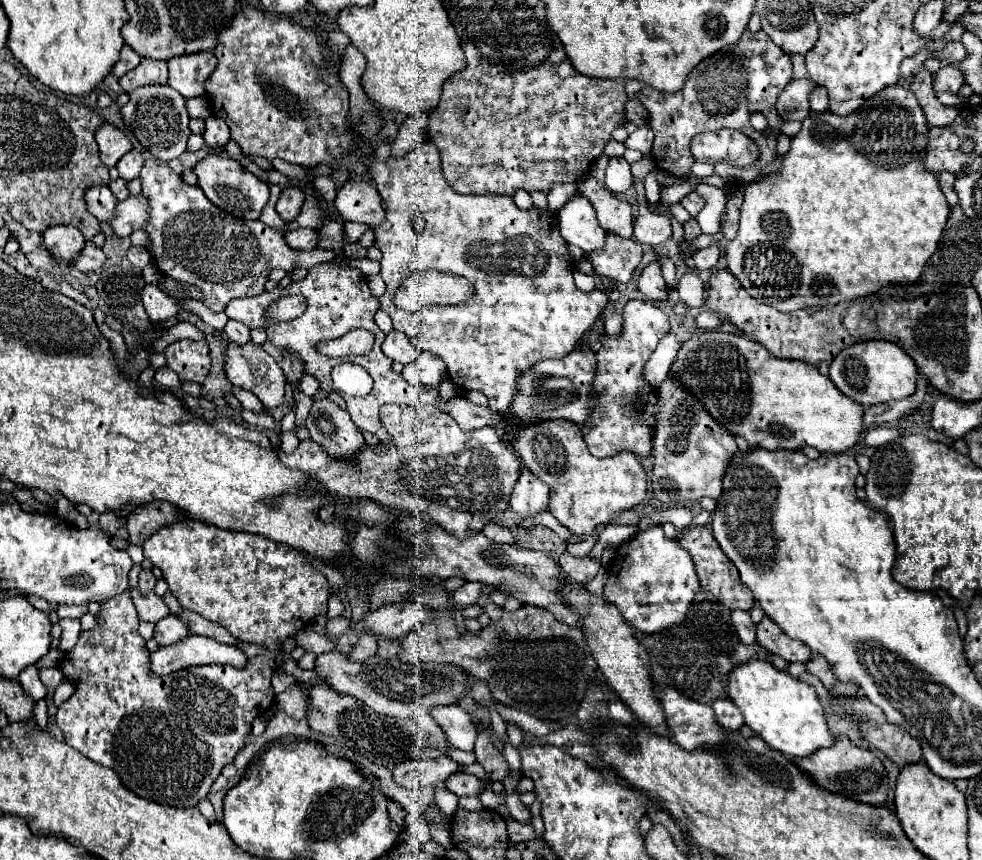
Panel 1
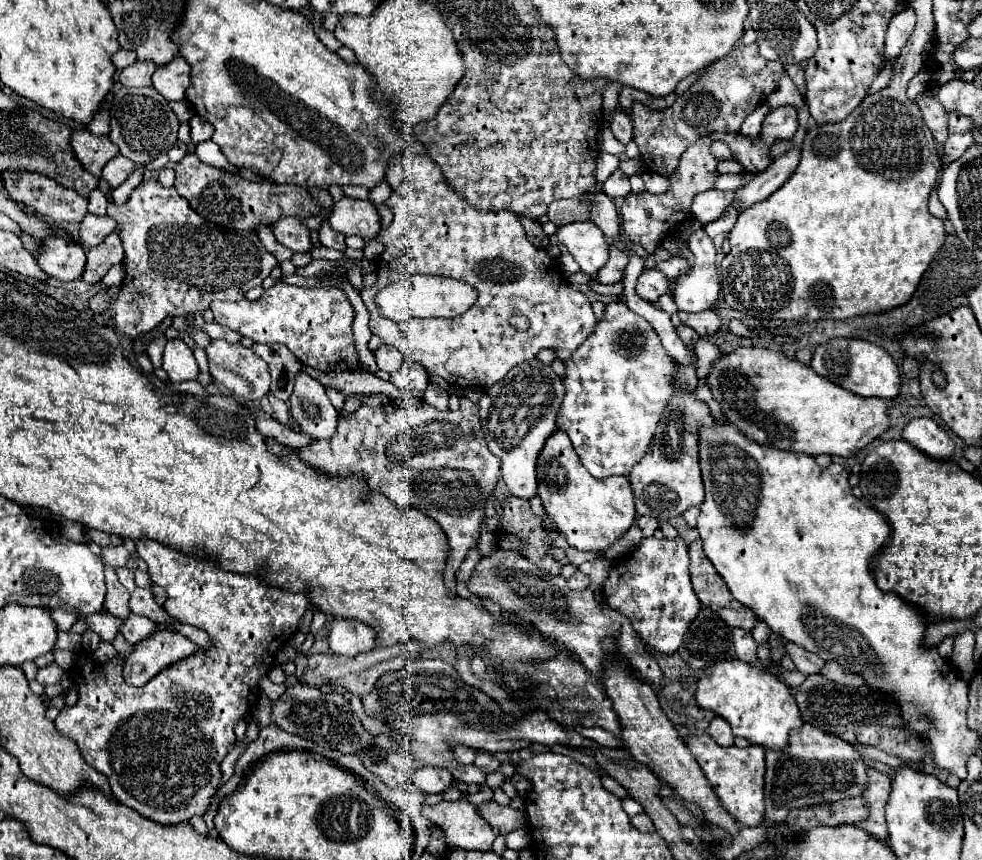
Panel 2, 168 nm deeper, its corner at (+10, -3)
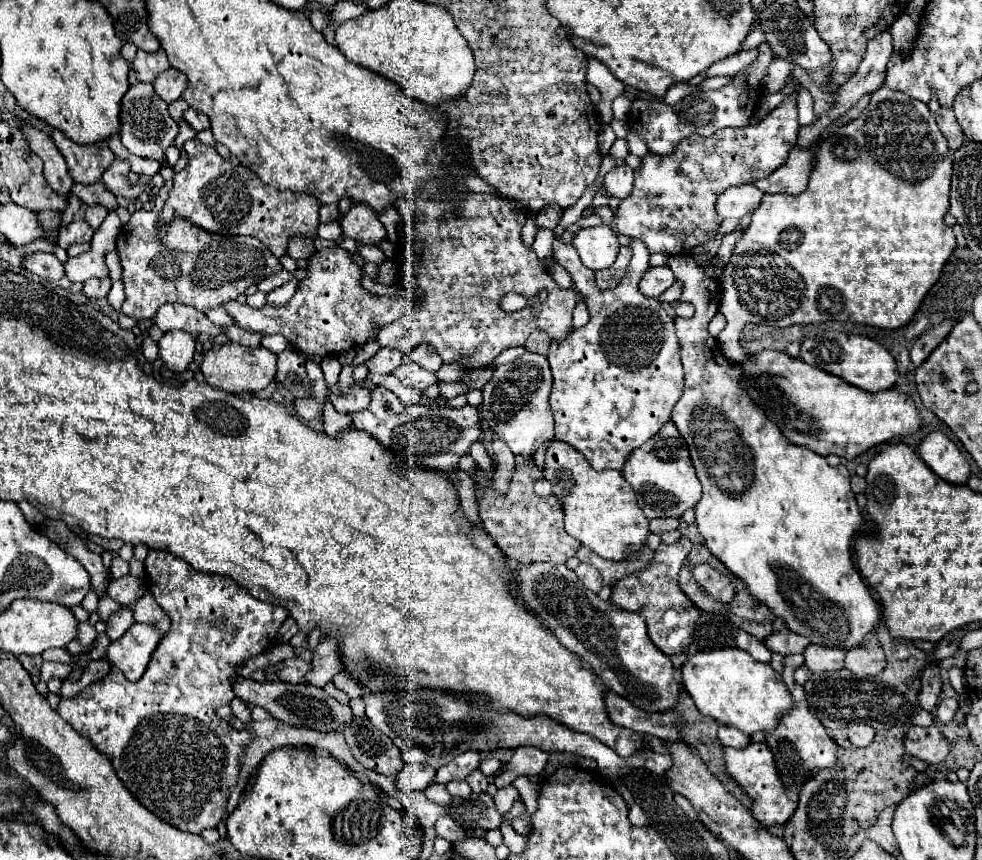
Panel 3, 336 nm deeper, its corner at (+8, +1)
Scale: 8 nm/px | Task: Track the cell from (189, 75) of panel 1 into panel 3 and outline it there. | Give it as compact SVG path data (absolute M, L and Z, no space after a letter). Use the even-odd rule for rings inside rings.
M167 69L165 73L161 73L155 81L153 81L155 93L165 101L165 103L173 103L181 97L181 93L187 87L187 77L177 71L177 69Z

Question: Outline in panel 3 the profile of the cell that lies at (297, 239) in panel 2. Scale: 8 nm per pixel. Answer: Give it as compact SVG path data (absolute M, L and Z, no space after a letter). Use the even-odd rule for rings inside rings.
M293 239L289 243L289 255L293 259L309 259L315 253L315 245L309 239Z

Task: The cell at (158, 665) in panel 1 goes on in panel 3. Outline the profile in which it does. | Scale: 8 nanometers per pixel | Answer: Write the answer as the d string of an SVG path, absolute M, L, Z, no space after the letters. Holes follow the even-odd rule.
M135 623L121 639L109 643L105 657L113 667L121 669L129 681L137 681L145 673L151 653L161 637L163 633L159 629Z

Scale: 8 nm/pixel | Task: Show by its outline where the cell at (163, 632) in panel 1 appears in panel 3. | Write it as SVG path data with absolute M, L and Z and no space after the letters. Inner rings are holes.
M119 609L115 611L107 621L105 621L107 629L105 629L105 635L115 641L119 639L131 625L133 625L133 613L129 609Z

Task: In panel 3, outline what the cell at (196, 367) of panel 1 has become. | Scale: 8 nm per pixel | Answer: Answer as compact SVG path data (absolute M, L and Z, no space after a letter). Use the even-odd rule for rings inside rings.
M169 331L161 337L157 345L165 367L173 371L185 371L187 365L193 361L195 339L185 331Z

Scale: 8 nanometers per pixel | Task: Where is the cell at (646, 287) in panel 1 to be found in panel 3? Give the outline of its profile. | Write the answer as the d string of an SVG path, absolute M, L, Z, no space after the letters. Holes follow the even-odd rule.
M649 267L639 281L639 289L645 297L659 297L673 285L673 273L669 267Z

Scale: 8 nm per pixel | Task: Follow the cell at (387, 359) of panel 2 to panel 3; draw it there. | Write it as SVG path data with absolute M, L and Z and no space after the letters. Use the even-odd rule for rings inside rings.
M381 349L375 357L367 359L365 365L369 369L369 373L393 373L403 361L407 359L407 355L403 351L395 351L395 349Z

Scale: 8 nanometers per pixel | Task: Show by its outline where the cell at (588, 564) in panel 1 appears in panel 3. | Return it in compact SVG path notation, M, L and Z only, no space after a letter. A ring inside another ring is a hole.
M581 563L581 565L575 569L575 575L579 577L579 581L581 581L587 589L591 589L591 591L595 591L595 593L601 591L601 587L603 587L603 577L601 577L601 573L599 573L593 565Z

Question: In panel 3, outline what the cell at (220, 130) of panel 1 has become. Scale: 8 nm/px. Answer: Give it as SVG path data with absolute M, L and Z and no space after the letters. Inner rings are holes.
M187 109L183 119L195 129L195 131L203 131L203 129L209 129L209 119L205 117L205 113L201 111L195 111L195 109Z

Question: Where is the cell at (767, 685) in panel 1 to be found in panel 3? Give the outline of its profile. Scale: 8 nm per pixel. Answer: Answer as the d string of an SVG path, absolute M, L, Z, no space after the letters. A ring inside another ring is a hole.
M737 647L689 655L681 667L681 681L703 715L713 717L717 723L737 727L747 735L775 729L779 717L793 707L791 693L787 691L781 675L775 673L771 665L753 661L749 653Z

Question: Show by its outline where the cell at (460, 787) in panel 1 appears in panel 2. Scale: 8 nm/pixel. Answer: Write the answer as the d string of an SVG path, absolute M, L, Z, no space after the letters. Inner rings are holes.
M423 767L411 775L411 781L423 793L443 793L445 789L451 787L453 775L445 767L441 767L441 769L439 767Z

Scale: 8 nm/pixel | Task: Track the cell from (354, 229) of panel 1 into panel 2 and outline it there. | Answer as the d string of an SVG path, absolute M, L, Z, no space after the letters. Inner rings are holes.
M155 177L143 179L139 187L129 195L123 205L111 203L107 207L107 215L111 215L117 225L121 225L121 241L125 249L125 281L119 293L119 299L111 305L111 313L115 319L115 331L127 339L137 339L143 333L155 329L167 315L185 317L189 313L207 311L209 303L215 299L221 301L239 301L245 299L245 293L255 287L255 281L270 276L272 270L279 265L278 260L269 253L259 241L255 231L231 231L225 227L215 227L199 213L191 211L187 199L179 197L175 187L163 187Z

